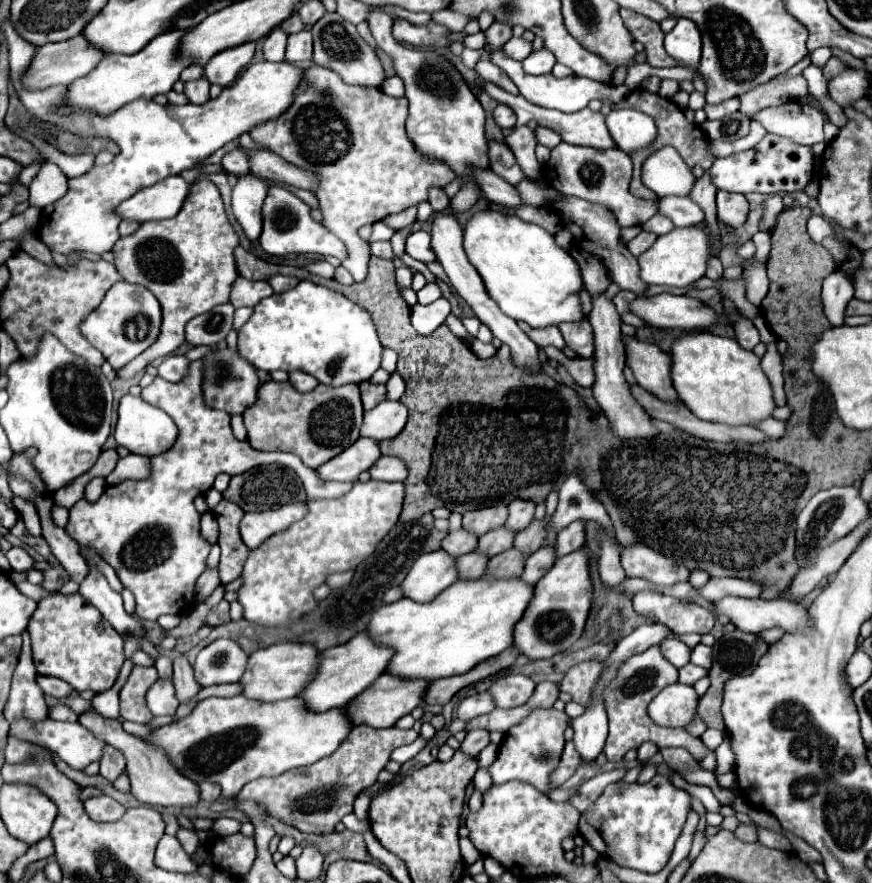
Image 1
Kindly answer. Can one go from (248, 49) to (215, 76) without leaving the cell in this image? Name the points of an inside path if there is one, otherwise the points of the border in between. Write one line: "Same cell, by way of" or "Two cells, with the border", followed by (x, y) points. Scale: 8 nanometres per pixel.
Same cell, by way of (212, 70)

